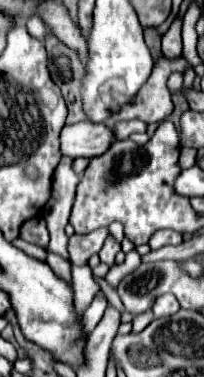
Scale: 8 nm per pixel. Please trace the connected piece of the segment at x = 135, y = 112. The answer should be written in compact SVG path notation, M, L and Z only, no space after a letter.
M160 56L160 60L154 64L152 74L148 82L140 88L140 92L134 96L134 102L124 104L116 114L112 114L114 122L120 120L142 120L146 124L152 122L162 122L166 116L172 114L172 96L170 90L166 88L166 80L172 72L186 72L188 60L184 56L176 60L168 60Z

